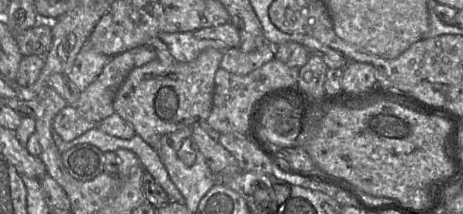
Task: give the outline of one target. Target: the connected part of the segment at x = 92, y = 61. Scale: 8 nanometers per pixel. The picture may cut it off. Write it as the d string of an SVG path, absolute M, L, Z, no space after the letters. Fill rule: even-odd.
M88 41L80 49L75 62L68 72L69 79L80 92L85 90L102 72L111 57L97 52Z

